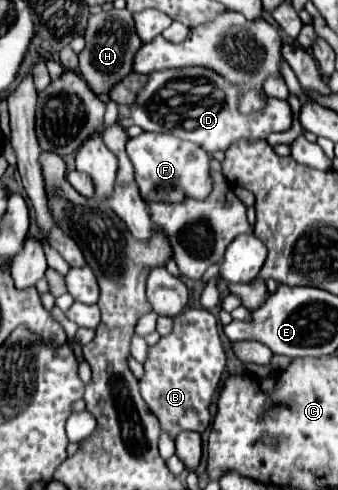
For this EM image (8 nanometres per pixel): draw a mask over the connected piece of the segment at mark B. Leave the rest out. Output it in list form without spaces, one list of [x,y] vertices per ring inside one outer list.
[[[188,309],[174,319],[174,331],[148,349],[148,359],[144,363],[146,375],[140,381],[140,393],[160,419],[162,429],[172,437],[184,429],[204,433],[210,425],[210,401],[220,389],[224,367],[226,349],[220,339],[217,318],[206,309]]]

